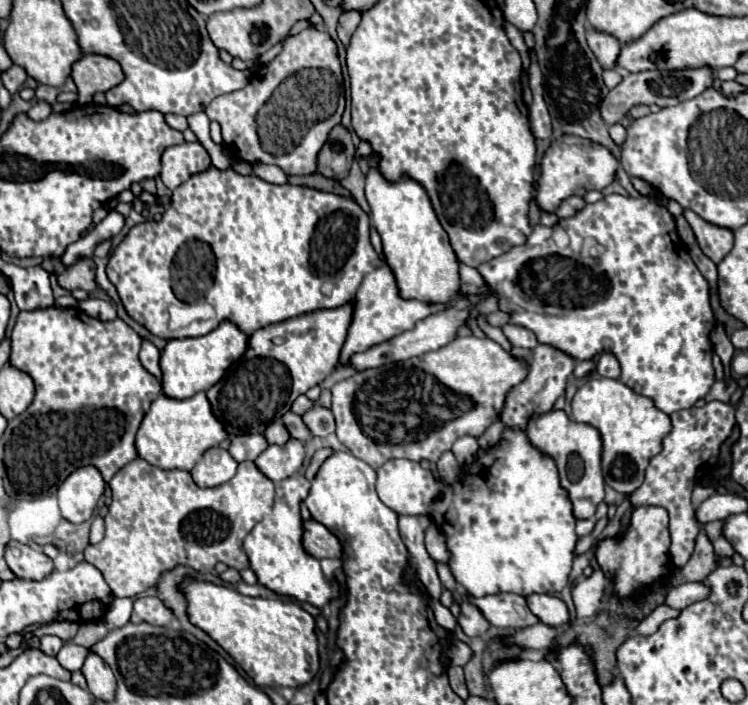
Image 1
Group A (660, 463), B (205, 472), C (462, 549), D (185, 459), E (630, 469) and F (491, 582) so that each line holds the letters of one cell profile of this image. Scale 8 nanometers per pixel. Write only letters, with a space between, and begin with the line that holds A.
A
B
C F
D
E

